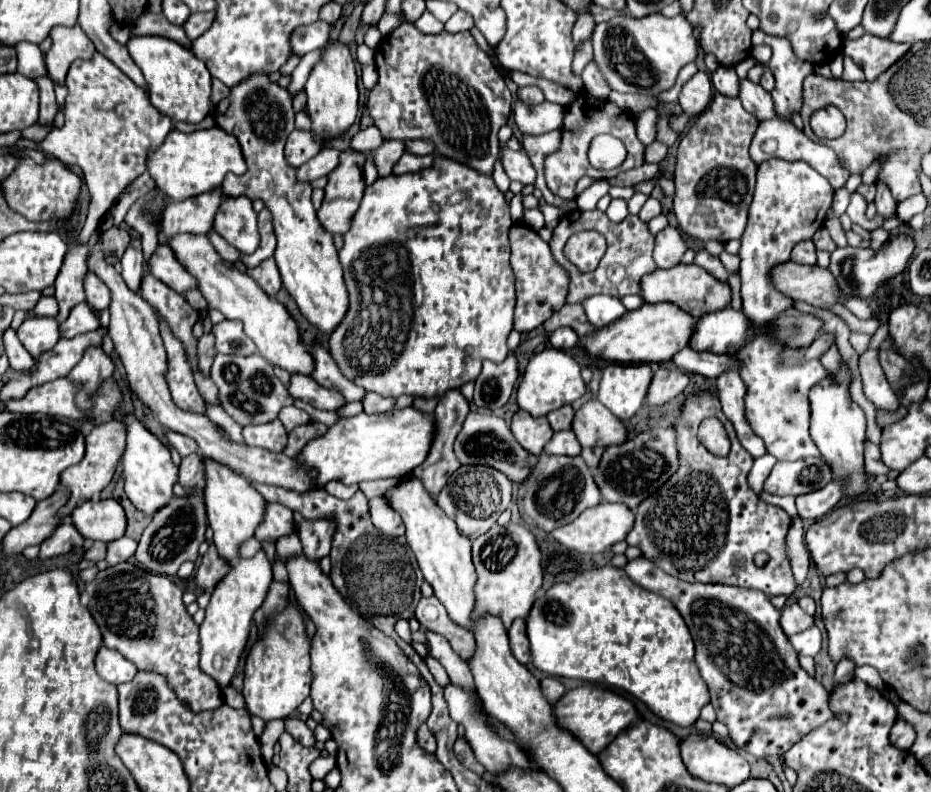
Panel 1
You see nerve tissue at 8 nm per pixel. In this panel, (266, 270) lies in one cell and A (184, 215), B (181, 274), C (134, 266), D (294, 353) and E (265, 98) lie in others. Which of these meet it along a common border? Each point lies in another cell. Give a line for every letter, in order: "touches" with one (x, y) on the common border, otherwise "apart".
A: apart
B: apart
C: apart
D: touches (259, 285)
E: touches (278, 270)

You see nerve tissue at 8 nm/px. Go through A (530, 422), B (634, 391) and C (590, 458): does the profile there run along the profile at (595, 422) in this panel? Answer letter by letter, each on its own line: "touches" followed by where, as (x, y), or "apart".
A: apart
B: touches (611, 411)
C: touches (592, 447)

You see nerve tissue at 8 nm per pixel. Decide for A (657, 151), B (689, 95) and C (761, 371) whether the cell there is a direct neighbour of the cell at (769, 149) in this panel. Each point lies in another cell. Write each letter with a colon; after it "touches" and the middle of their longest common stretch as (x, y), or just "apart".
A: apart
B: apart
C: touches (807, 163)

